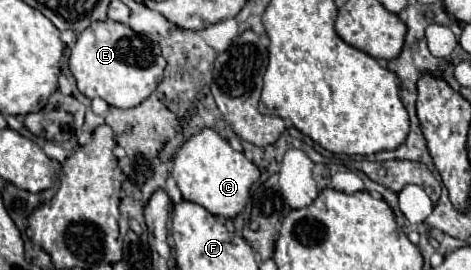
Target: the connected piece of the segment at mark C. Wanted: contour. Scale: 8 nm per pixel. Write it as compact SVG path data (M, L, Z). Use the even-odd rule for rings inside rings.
M203 128L191 136L175 154L171 176L183 194L183 200L203 206L213 216L235 218L243 212L251 184L259 178L259 168L245 158L243 152L235 152L229 142L211 128Z

